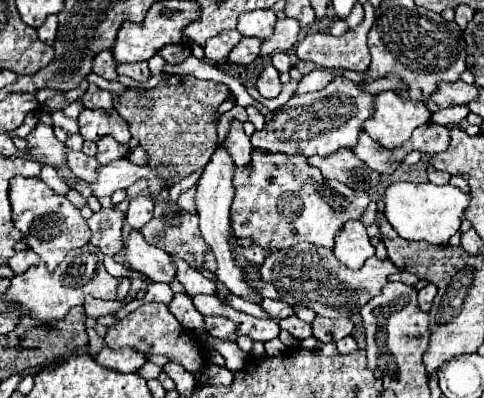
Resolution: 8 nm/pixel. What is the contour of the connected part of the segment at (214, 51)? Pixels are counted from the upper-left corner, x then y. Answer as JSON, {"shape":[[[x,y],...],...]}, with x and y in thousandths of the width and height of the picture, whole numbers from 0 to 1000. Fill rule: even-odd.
{"shape":[[[481,73],[481,78],[461,78],[461,83],[452,83],[448,93],[440,93],[440,98],[432,98],[428,108],[424,108],[424,148],[432,148],[432,153],[457,153],[457,148],[465,148],[473,133],[477,133],[477,123],[494,108],[502,98],[502,88],[490,78],[490,73]]]}

